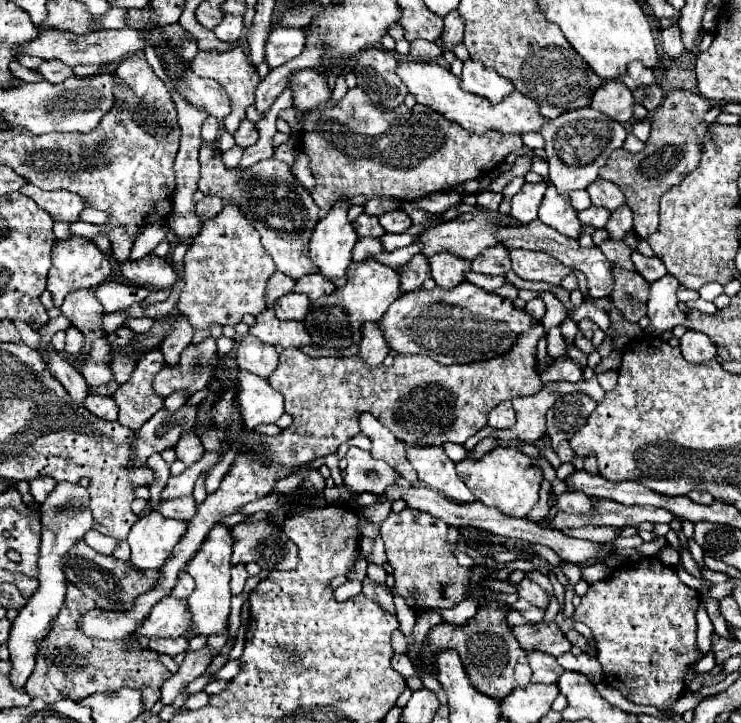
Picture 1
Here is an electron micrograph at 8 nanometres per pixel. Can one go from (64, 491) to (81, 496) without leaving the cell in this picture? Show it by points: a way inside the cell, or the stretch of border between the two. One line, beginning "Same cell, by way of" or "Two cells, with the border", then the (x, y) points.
Same cell, by way of (73, 493)

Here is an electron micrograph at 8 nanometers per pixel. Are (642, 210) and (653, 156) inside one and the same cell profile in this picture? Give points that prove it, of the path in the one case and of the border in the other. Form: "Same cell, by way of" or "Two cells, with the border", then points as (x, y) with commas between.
Same cell, by way of (647, 204)

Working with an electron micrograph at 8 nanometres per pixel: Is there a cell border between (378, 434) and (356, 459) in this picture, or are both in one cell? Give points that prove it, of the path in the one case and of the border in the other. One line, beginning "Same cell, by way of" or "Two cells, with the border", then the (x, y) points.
Two cells, with the border (369, 450), (370, 453), (376, 459), (386, 462), (400, 476)

